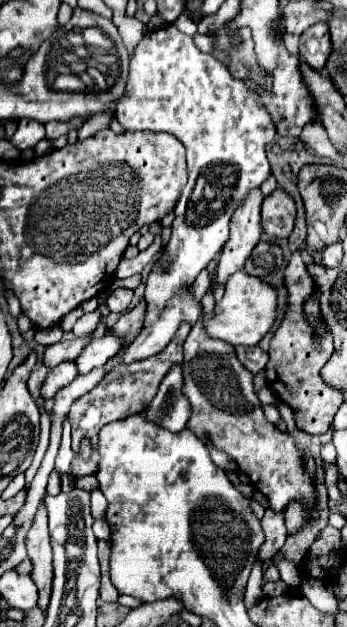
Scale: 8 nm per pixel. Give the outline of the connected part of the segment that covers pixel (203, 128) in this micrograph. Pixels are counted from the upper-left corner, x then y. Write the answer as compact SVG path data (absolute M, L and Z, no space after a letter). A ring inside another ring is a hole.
M165 25L163 29L157 29L157 31L147 31L147 35L139 41L139 45L135 47L133 51L133 57L131 57L131 71L129 71L129 81L127 81L127 93L125 97L117 103L117 119L121 123L121 127L125 131L167 131L171 135L175 135L187 149L187 171L189 171L189 181L175 205L175 219L173 219L173 225L171 225L171 239L169 243L165 245L165 255L159 257L153 267L151 267L151 273L147 277L147 283L145 283L145 301L149 303L147 307L147 315L145 315L145 323L143 327L147 327L149 323L155 323L157 321L157 315L161 315L161 311L167 307L169 299L173 295L177 295L177 291L181 291L181 287L187 287L195 281L195 277L207 267L207 263L215 257L217 251L221 251L221 247L227 243L229 239L229 221L233 217L233 211L245 201L245 195L249 195L249 191L261 187L261 183L265 179L271 177L271 169L269 169L269 161L267 161L267 145L275 139L277 135L277 127L273 127L273 119L269 119L269 111L265 111L265 107L261 107L261 103L257 103L257 95L253 95L253 91L249 91L249 87L245 87L243 81L231 77L231 73L227 71L227 67L223 63L219 63L213 55L209 53L203 53L195 47L193 39L189 35L183 35L181 31L177 31L173 25Z

